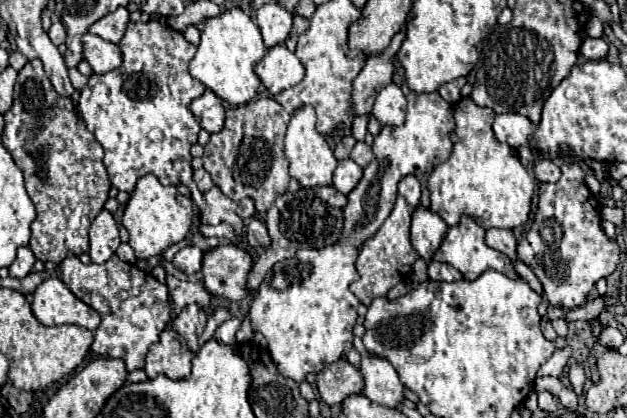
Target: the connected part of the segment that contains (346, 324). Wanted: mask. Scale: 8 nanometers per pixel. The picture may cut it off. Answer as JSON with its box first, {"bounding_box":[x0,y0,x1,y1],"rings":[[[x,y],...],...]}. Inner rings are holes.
{"bounding_box":[249,91,453,383],"rings":[[[411,91],[405,125],[381,129],[373,143],[373,153],[379,163],[369,165],[357,187],[347,195],[343,209],[345,221],[337,245],[299,249],[291,259],[273,265],[273,279],[261,283],[259,293],[253,297],[249,317],[253,331],[261,331],[269,341],[269,353],[277,369],[281,369],[281,375],[301,383],[307,373],[319,373],[325,365],[349,353],[353,347],[357,307],[361,305],[349,291],[349,285],[359,277],[355,269],[359,249],[389,217],[401,177],[431,173],[449,159],[453,145],[449,133],[453,129],[453,109],[439,93]]]}

